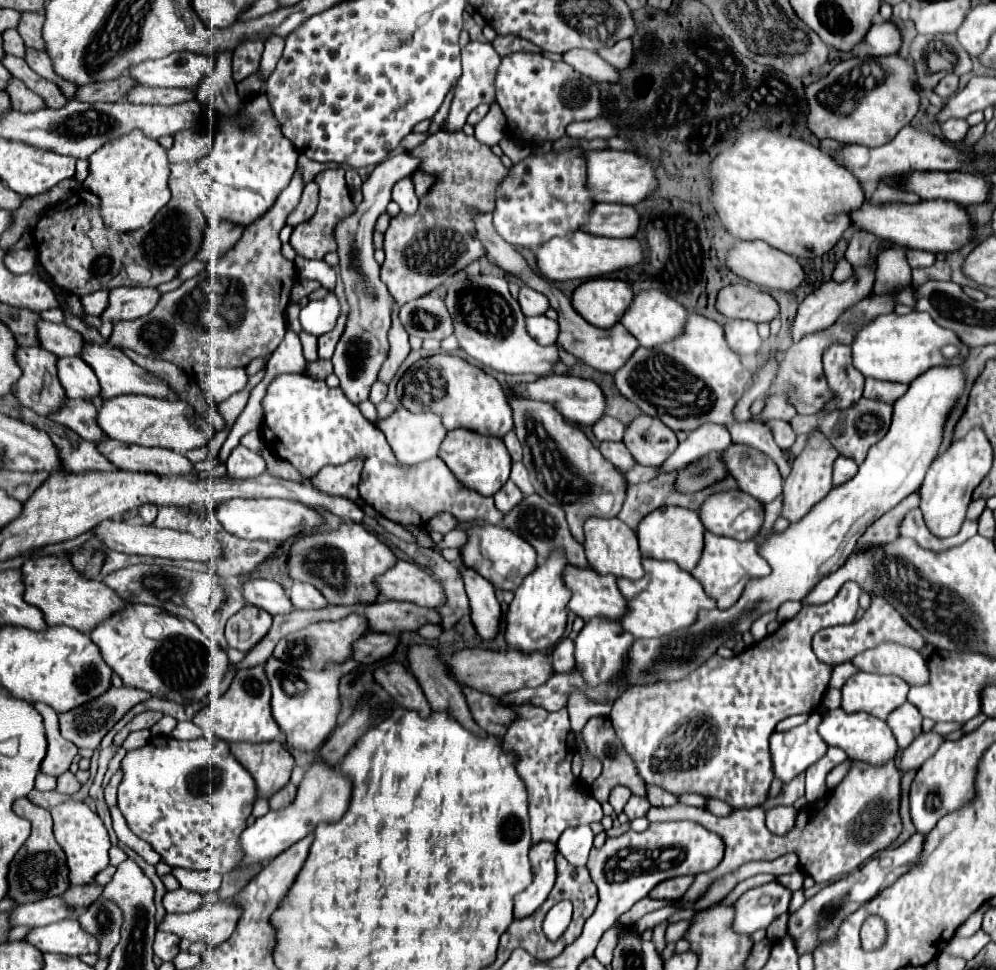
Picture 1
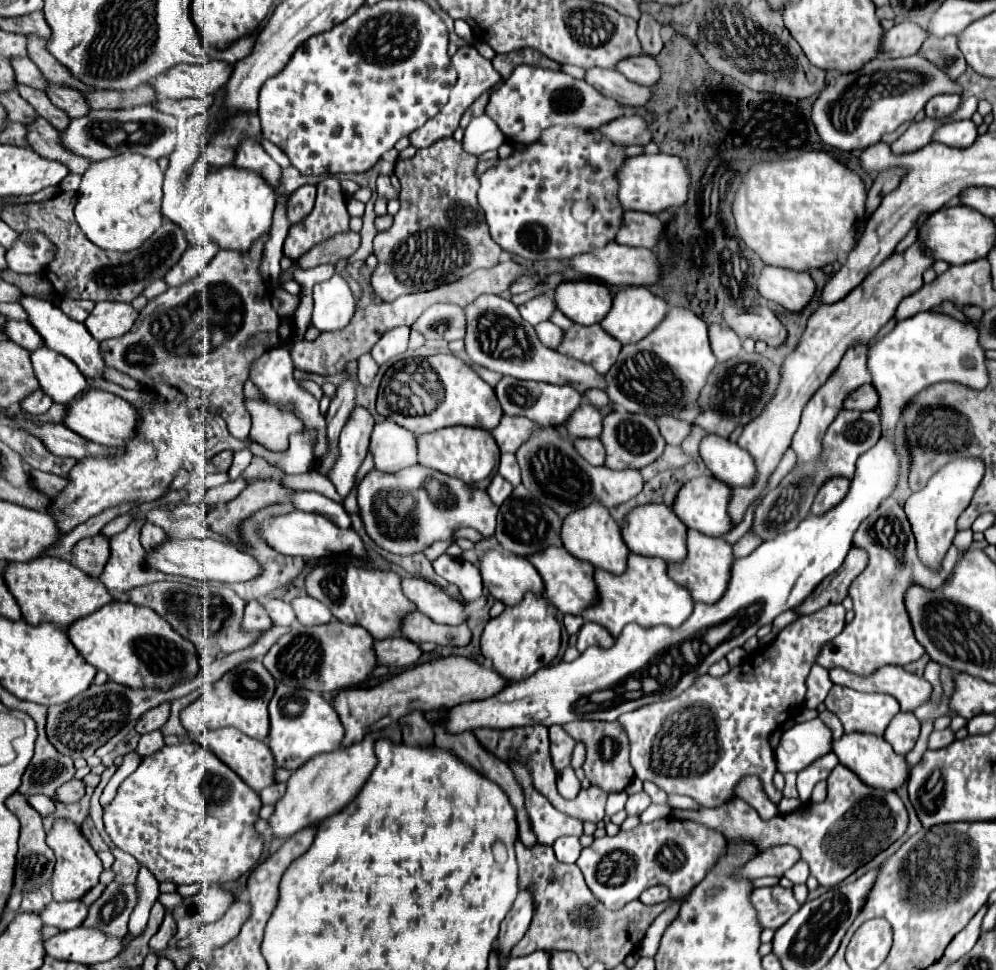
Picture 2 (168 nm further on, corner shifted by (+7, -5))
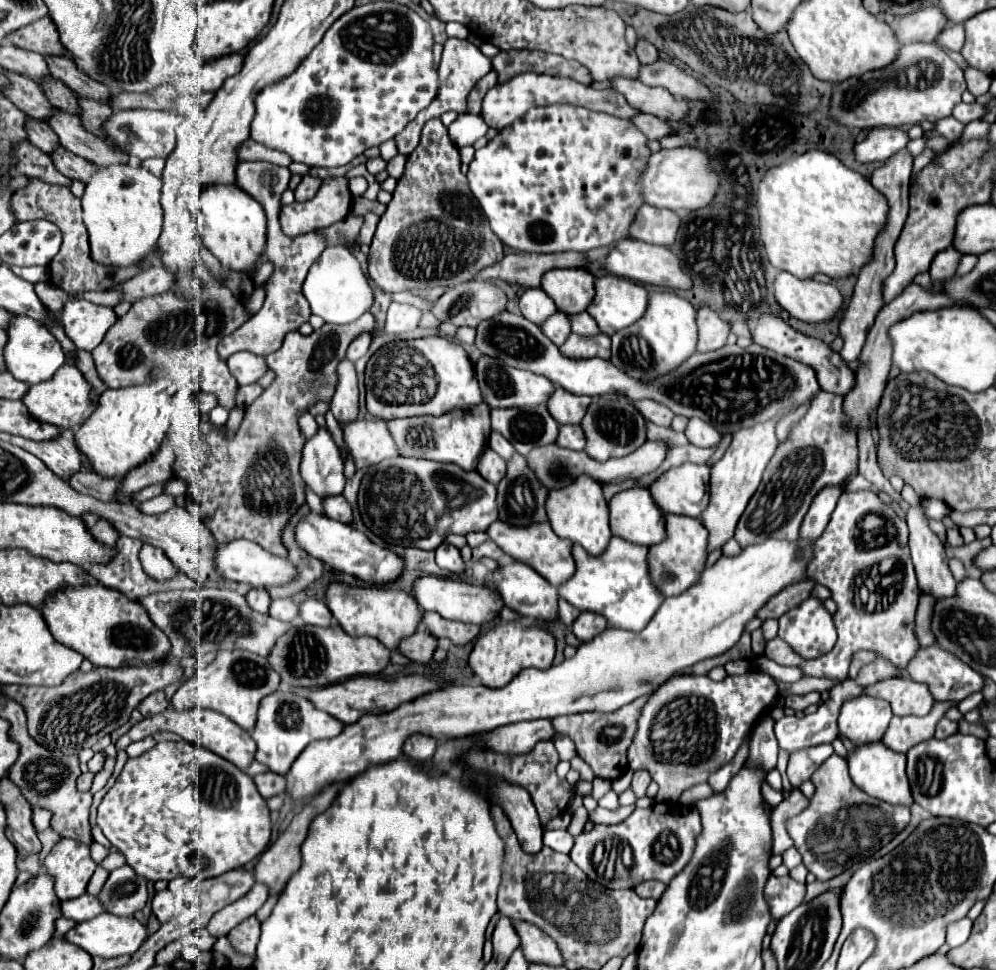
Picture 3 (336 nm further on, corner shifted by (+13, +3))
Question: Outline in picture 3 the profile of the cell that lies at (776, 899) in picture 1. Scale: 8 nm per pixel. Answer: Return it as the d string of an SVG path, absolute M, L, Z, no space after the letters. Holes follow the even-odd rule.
M769 876L765 882L765 902L769 906L769 912L773 916L773 920L779 920L781 916L789 914L791 910L795 910L805 896L805 884L795 882L791 876Z

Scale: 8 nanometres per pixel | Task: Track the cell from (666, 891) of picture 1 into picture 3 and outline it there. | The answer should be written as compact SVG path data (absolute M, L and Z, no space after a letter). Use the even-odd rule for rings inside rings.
M649 880L649 882L641 882L637 888L635 888L637 896L641 898L653 898L653 900L659 900L661 894L665 892L665 884L659 882L659 880Z

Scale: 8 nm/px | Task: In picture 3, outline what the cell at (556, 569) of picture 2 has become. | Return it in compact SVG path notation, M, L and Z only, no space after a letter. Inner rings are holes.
M493 522L485 534L511 558L517 558L525 564L529 564L535 572L539 572L545 580L549 580L551 586L559 588L563 586L563 582L567 582L573 574L575 574L575 560L573 560L573 544L569 540L559 538L549 522L537 524L537 526L527 526L527 528L517 528L517 526L509 526L505 522Z

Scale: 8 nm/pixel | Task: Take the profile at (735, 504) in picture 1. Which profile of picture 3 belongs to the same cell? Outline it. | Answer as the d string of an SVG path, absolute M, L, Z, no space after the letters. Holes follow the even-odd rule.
M683 464L667 470L651 484L651 496L665 514L699 518L709 504L711 466Z

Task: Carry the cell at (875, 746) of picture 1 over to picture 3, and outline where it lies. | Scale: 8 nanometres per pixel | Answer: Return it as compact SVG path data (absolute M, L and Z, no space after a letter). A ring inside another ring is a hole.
M883 742L861 744L861 746L855 746L847 754L849 774L851 774L851 780L855 782L855 786L859 786L863 792L871 794L873 798L885 800L885 802L889 802L893 806L895 804L903 804L903 806L913 804L909 782L907 782L907 776L905 776L905 762L907 762L905 754L889 750Z

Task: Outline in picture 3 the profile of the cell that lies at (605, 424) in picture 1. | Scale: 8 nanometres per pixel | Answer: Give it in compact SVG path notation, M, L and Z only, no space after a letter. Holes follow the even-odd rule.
M557 388L551 400L547 402L547 408L559 424L581 424L581 418L585 416L589 402L591 402L591 396L577 396Z

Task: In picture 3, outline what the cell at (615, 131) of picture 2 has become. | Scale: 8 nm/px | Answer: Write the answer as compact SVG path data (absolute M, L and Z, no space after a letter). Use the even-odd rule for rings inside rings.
M645 112L635 114L635 116L631 118L631 124L637 126L649 140L659 140L659 138L663 138L663 136L667 136L667 134L671 132L669 126L667 126L663 120L655 118L655 116L649 116L649 114L645 114Z

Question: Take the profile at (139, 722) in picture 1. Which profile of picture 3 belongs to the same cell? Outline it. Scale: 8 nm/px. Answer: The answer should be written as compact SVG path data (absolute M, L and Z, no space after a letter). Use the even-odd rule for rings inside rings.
M155 692L151 696L147 696L141 704L139 704L139 712L147 718L147 716L155 716L167 710L167 700L165 700L165 692Z

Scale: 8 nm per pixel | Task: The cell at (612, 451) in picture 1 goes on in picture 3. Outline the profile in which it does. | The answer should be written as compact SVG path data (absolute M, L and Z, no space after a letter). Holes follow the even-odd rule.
M561 426L557 444L569 450L583 450L585 448L585 434L581 426Z

